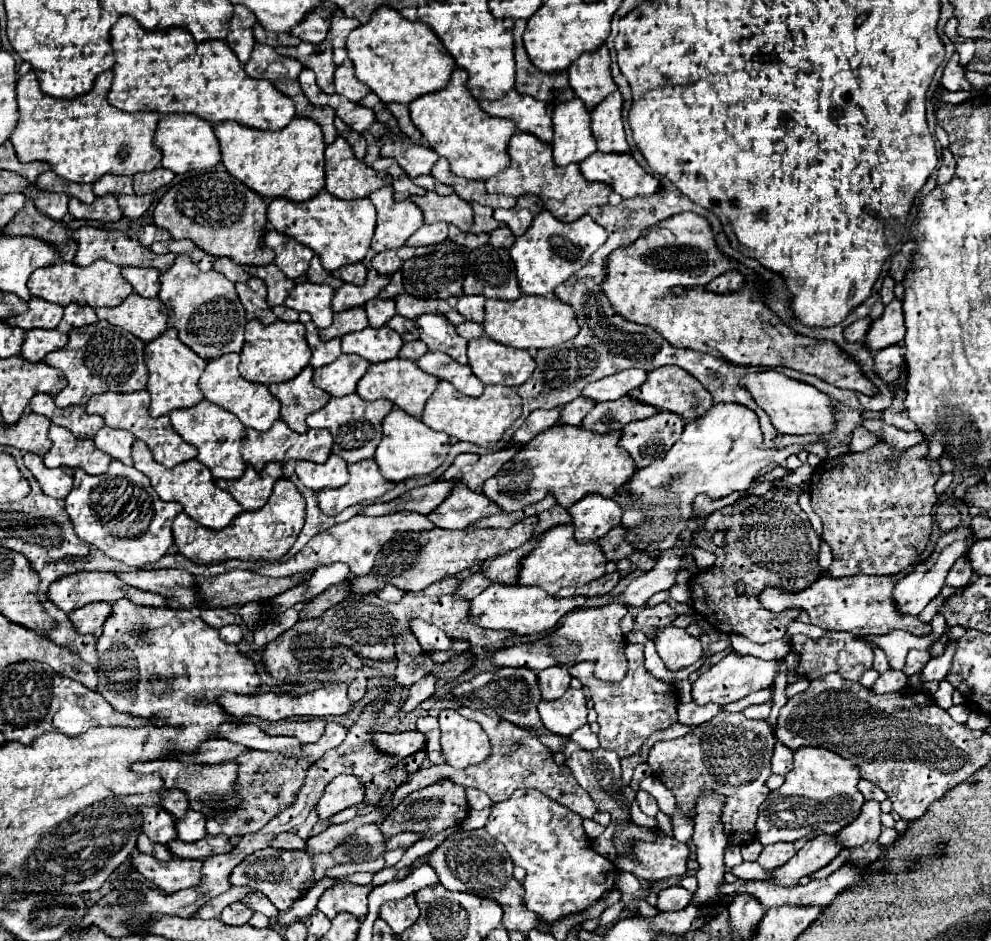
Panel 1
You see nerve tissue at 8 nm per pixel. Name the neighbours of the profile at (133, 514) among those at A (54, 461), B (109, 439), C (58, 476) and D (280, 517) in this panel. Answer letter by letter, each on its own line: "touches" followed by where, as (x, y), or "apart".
A: touches (94, 474)
B: touches (122, 462)
C: touches (72, 485)
D: touches (171, 526)

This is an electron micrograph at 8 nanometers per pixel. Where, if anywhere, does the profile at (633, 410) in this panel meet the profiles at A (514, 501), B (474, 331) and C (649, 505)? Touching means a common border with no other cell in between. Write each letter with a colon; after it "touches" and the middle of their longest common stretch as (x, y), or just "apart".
A: touches (598, 432)
B: apart
C: apart

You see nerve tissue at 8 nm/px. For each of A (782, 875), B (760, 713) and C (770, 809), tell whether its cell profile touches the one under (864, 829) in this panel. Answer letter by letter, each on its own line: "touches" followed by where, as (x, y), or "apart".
A: touches (838, 841)
B: apart
C: touches (852, 820)

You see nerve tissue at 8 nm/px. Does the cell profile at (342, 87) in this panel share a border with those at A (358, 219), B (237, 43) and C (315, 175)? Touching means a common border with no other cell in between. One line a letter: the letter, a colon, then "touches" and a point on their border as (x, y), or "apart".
A: apart
B: apart
C: apart

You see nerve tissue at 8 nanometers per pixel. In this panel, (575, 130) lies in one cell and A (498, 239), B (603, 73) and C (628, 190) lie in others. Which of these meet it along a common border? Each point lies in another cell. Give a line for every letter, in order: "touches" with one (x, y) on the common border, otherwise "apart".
A: apart
B: touches (583, 103)
C: touches (588, 156)

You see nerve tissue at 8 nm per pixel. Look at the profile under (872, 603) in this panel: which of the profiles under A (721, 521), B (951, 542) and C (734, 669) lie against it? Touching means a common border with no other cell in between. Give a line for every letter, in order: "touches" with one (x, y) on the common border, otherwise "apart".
A: touches (785, 589)
B: touches (897, 605)
C: apart

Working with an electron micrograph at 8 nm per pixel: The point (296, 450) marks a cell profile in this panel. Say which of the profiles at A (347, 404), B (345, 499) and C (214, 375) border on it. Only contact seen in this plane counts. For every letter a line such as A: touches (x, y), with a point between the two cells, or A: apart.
A: touches (321, 428)
B: apart
C: touches (265, 429)

